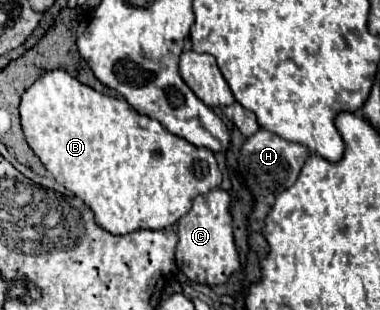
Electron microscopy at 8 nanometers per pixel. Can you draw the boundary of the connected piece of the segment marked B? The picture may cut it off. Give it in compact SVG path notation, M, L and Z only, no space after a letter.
M47 71L39 77L23 93L19 111L27 143L45 169L59 185L81 197L87 207L93 209L97 223L113 235L127 235L137 229L171 227L189 213L197 195L215 191L223 181L213 151L191 145L183 137L167 131L157 119L131 109L127 101L99 93L79 83L67 71Z

